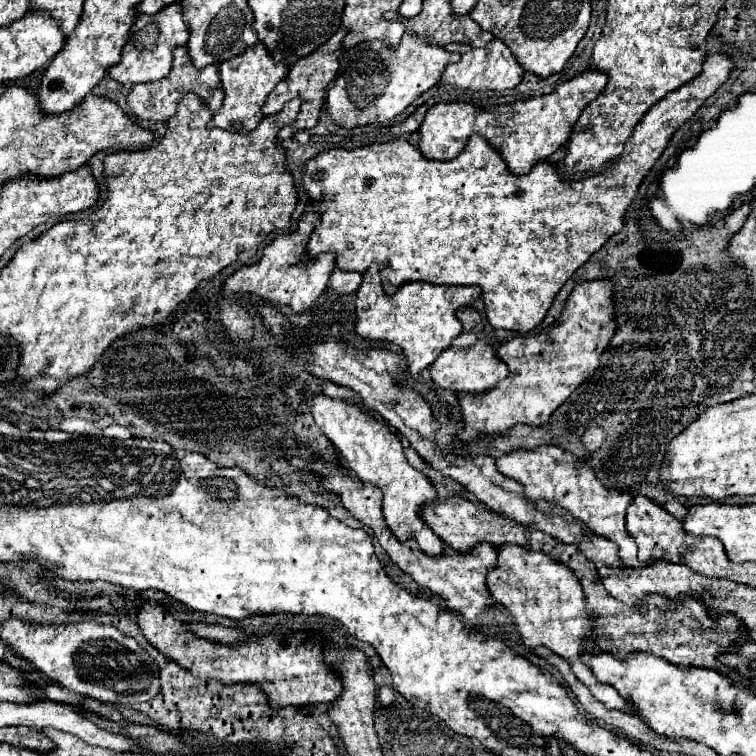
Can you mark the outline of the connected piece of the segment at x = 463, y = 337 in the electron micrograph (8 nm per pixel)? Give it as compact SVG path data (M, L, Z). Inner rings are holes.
M464 306L456 312L456 316L462 322L464 330L460 332L458 338L454 338L450 342L450 346L430 366L432 380L434 380L434 384L438 384L442 388L452 386L452 390L456 390L456 392L486 392L488 388L494 388L500 380L504 380L508 376L508 366L496 356L494 348L482 334L482 328L478 328L484 324L482 324L480 314L474 308Z

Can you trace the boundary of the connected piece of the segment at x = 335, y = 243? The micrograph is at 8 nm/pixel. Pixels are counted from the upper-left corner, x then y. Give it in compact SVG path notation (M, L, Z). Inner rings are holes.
M710 54L706 56L704 64L702 64L702 72L700 76L696 76L694 80L690 80L688 84L684 84L682 88L670 92L668 96L664 96L658 104L654 104L652 110L644 115L644 118L635 126L632 138L628 140L622 158L616 160L606 172L594 174L592 180L590 178L582 178L576 180L576 184L572 180L562 180L558 174L556 164L552 162L538 162L528 174L516 176L508 170L504 158L500 156L500 152L480 134L472 134L466 148L460 152L460 156L452 158L450 162L434 162L428 160L418 146L410 144L408 140L392 140L392 142L382 142L382 144L372 144L372 146L364 146L364 148L354 148L354 150L342 150L342 148L334 148L334 150L326 150L322 154L318 154L316 158L308 160L304 166L304 178L302 178L302 186L306 188L310 200L320 208L322 218L320 224L314 228L310 242L308 242L308 256L314 258L322 252L332 252L336 254L336 268L344 268L344 270L356 270L356 272L366 272L370 268L370 264L378 264L380 266L380 274L382 274L382 284L386 294L394 294L400 284L406 282L430 282L430 284L458 284L458 286L480 286L482 288L482 296L484 296L484 306L486 306L486 314L488 314L488 322L494 328L504 328L504 330L514 330L520 334L526 334L530 330L534 330L546 316L548 308L554 302L554 296L560 292L560 288L570 280L570 276L584 264L588 262L588 258L598 252L610 236L614 236L616 232L622 230L624 226L624 214L628 210L628 206L634 202L636 192L642 184L642 180L648 176L650 168L656 164L656 160L662 156L662 152L668 148L668 142L672 138L672 134L686 124L696 110L728 80L730 72L734 68L734 62L728 54Z

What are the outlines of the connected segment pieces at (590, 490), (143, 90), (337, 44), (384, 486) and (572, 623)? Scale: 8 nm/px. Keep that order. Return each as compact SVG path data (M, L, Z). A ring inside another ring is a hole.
M540 446L536 450L514 450L500 456L496 460L496 468L504 476L520 482L526 488L526 496L530 500L544 498L556 502L568 512L572 512L572 516L580 518L596 534L616 542L620 548L620 560L626 566L641 567L637 546L626 532L626 508L632 502L632 496L602 486L602 482L596 478L596 472L588 464L580 462L572 452L566 452L558 446Z
M186 46L177 47L173 52L174 66L170 70L170 74L164 78L164 80L158 80L158 82L148 82L148 84L134 84L130 94L128 94L128 106L130 106L130 112L138 118L138 120L154 120L154 122L166 122L170 116L176 114L176 108L178 108L178 102L180 98L186 94L186 92L194 92L194 94L200 94L204 96L204 102L210 106L212 112L220 110L220 104L224 100L224 90L222 90L222 84L220 84L220 74L218 74L218 66L212 66L212 68L196 68L192 64L188 48ZM180 57L182 60L186 60L184 66L180 68Z
M340 28L336 32L336 36L332 36L326 44L322 44L320 48L316 48L312 54L304 56L304 60L298 60L296 66L290 68L288 76L292 76L292 82L298 86L298 92L300 92L300 98L302 98L302 108L300 108L296 120L290 126L284 126L280 130L280 136L278 136L280 142L292 138L298 130L308 130L308 128L314 128L318 124L318 118L320 118L320 112L322 112L322 106L324 106L324 100L326 100L326 84L330 84L334 80L334 76L336 76L340 67L338 58L344 54L342 49L344 36L346 36L346 28Z
M320 394L312 400L312 416L316 424L322 428L322 432L326 434L326 438L338 448L352 476L356 476L362 482L372 482L380 486L384 494L382 510L392 534L400 542L414 536L426 554L430 556L442 554L444 542L424 524L424 520L418 514L420 508L426 502L434 500L438 494L432 482L422 472L418 472L408 464L400 436L390 428L390 424L364 412L364 408L352 400L336 400L336 398L328 398L326 394Z
M502 544L498 546L498 562L494 564L494 568L490 568L486 576L486 586L494 600L500 602L514 616L528 648L544 646L550 652L562 656L564 660L568 660L572 674L584 686L588 686L588 690L598 702L602 702L610 710L632 712L630 704L624 702L624 698L612 686L598 682L592 670L586 668L586 664L582 662L584 654L592 654L592 626L584 614L586 602L582 586L568 566L544 552L524 550L516 544Z

